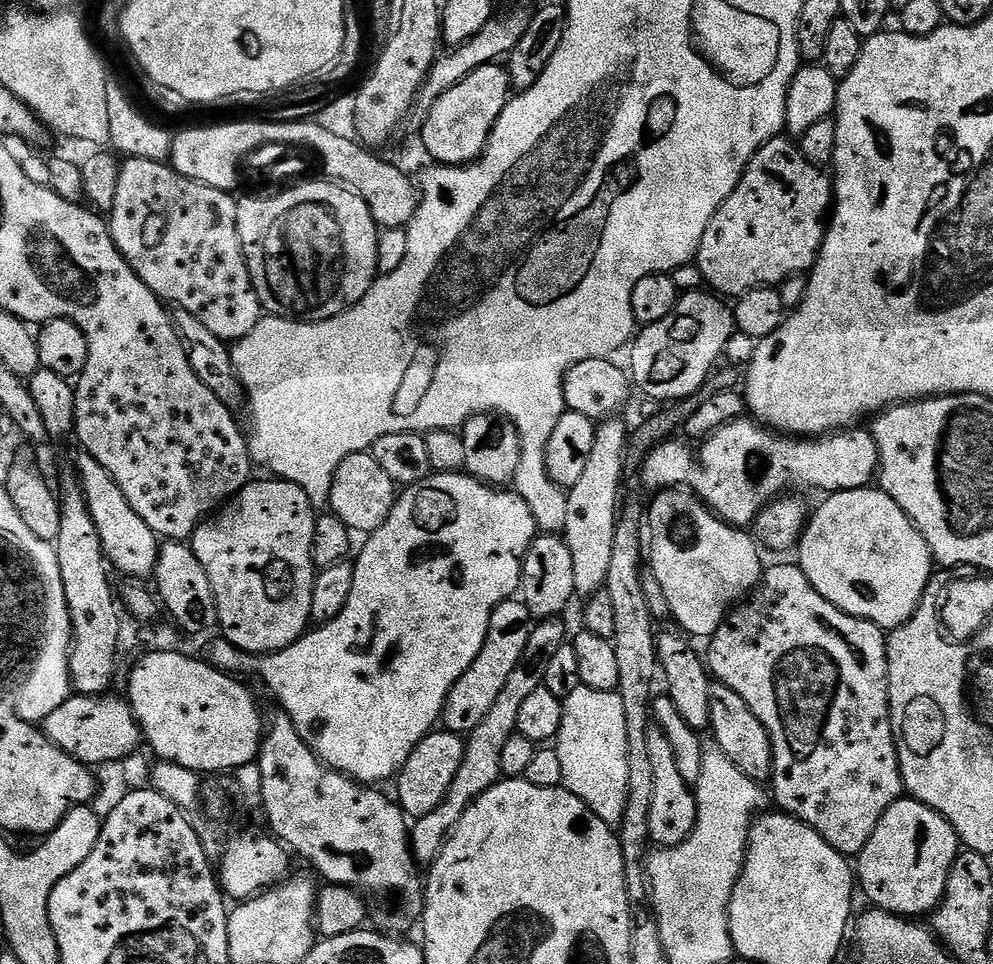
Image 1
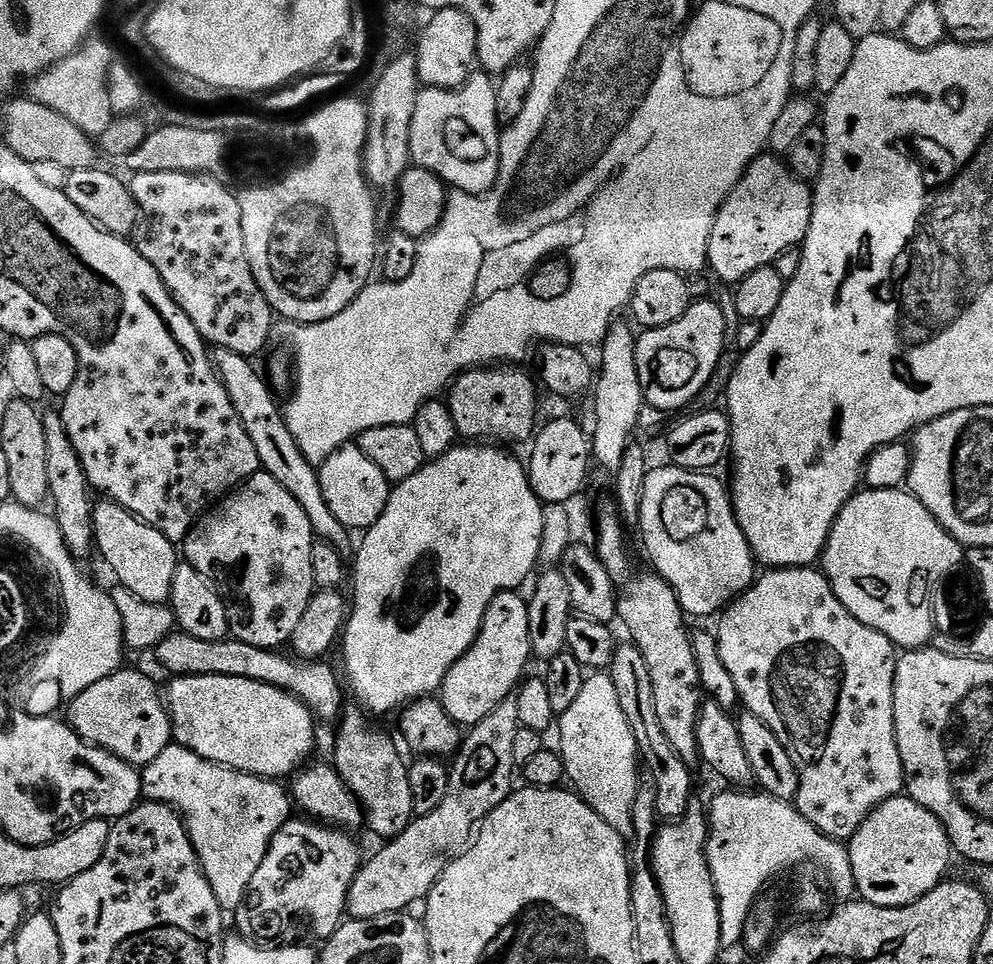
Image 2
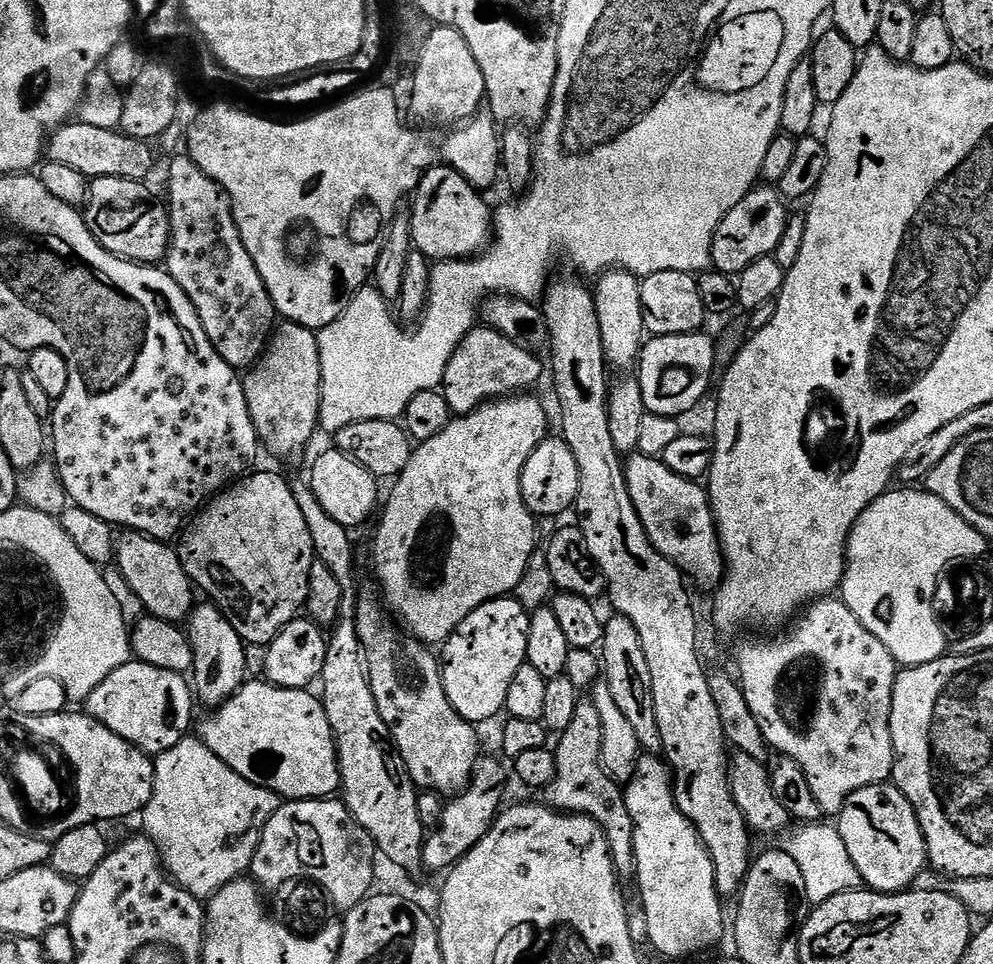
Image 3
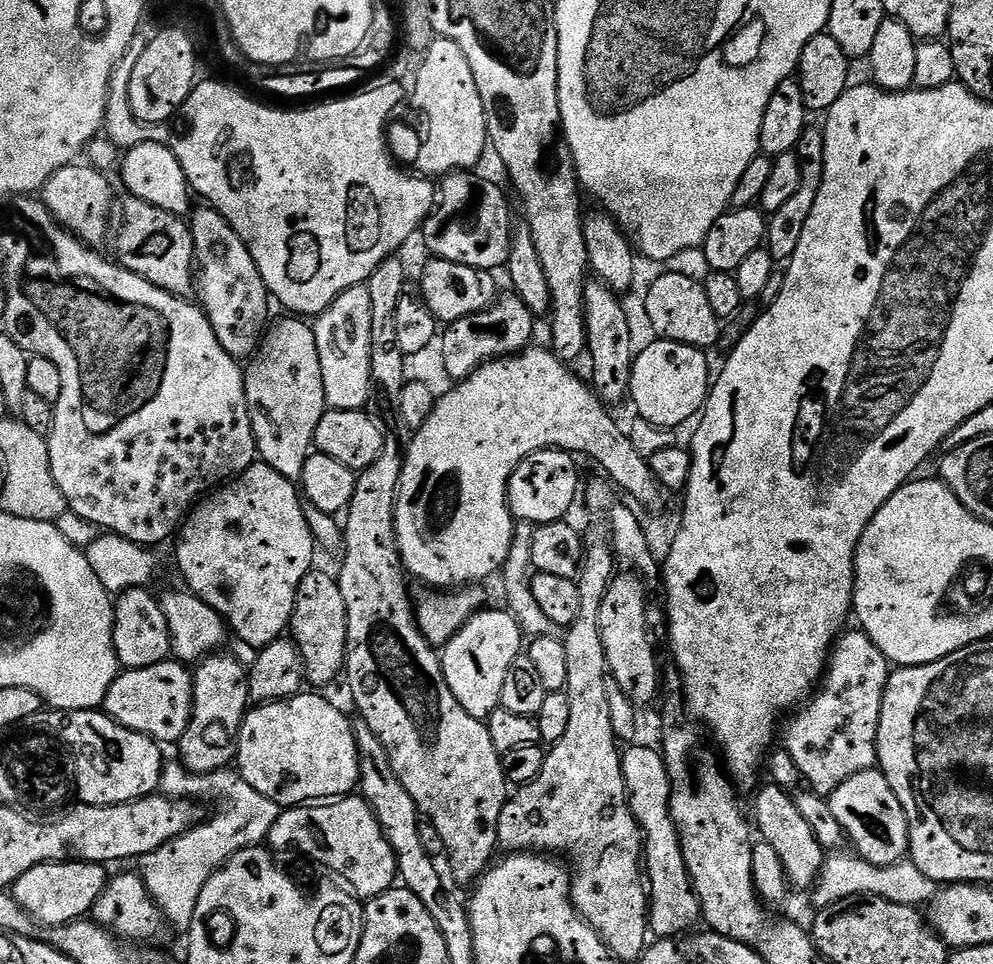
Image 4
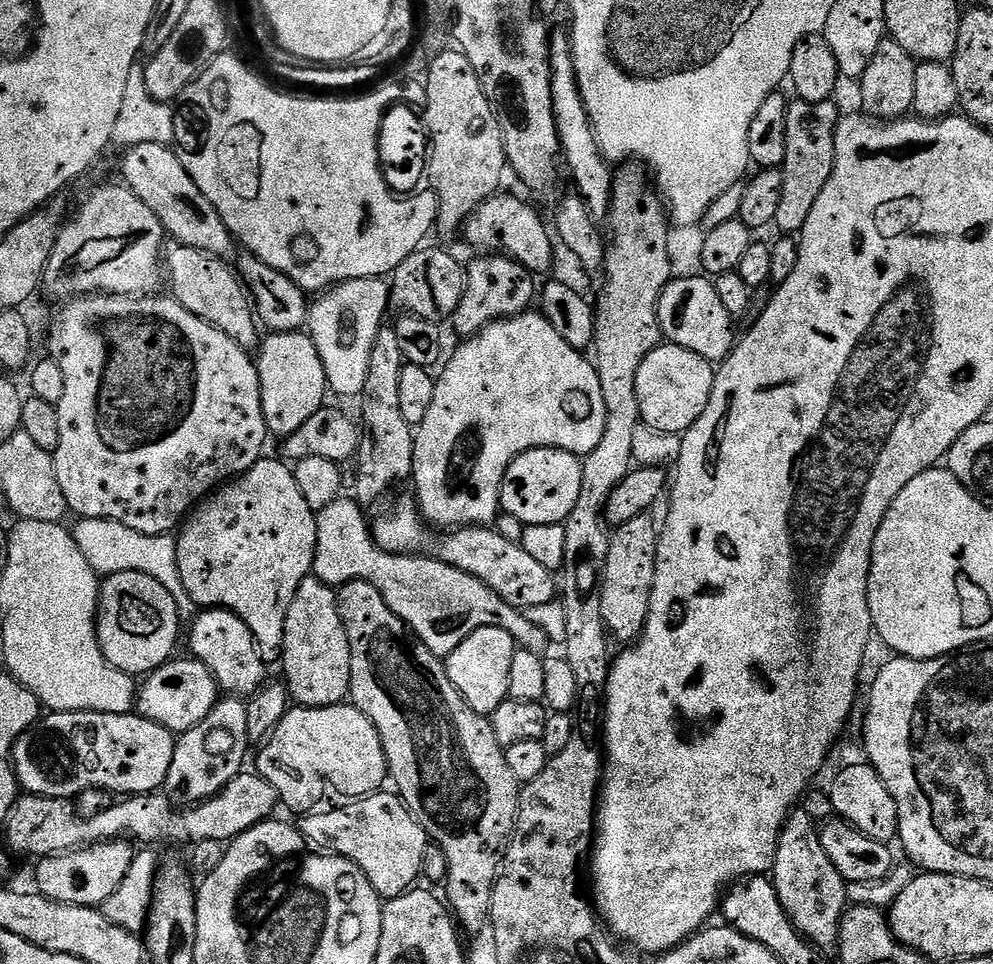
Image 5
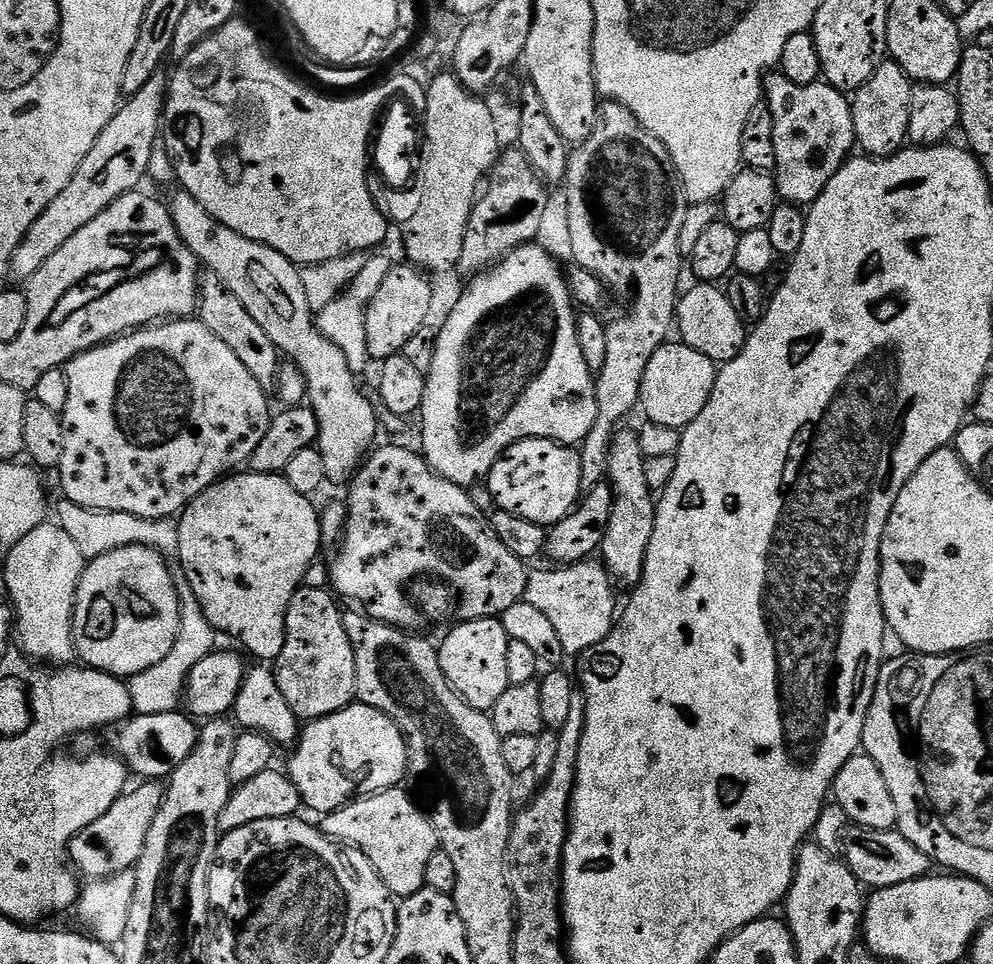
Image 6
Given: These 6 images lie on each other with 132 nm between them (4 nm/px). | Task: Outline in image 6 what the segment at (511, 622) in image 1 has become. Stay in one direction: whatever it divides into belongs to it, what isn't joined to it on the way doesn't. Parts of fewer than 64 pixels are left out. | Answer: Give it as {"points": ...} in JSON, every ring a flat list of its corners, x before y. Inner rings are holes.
{"points":[[499,619,465,620,439,645,440,665,446,682,470,705,485,714,506,694,509,688,506,674,506,646,509,638]]}

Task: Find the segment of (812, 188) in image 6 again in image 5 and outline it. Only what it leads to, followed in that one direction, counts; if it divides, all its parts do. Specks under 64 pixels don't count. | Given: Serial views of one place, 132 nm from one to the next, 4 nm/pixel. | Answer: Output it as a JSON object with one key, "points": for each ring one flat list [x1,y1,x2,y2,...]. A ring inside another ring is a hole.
{"points":[[793,99,788,106,786,114,786,158,784,159,784,167,782,169,784,178,782,180,782,202,778,202,778,214,776,215,775,231,780,231,780,234,799,234,806,226,806,218,810,218,810,209,813,208,814,202,818,202,818,194,822,194,826,182,830,182,830,174,834,170,834,162,836,161,836,127,840,125,842,112,835,108,835,103,832,100,826,102,806,102,805,100]]}

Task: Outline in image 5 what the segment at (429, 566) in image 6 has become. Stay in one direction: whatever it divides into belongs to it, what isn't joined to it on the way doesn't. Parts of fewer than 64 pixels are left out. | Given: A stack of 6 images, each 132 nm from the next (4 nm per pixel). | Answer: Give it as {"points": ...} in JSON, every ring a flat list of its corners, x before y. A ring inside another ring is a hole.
{"points":[[412,498,398,501,385,516,378,517,376,521,373,519,370,527,371,537,382,552,436,557,442,563,480,579,514,608,527,610,534,606,546,606,557,599,558,580,553,569,542,566,542,562,537,562,531,554,526,554,519,542,506,539,491,527,469,526,441,534,433,530,420,515,420,509]]}

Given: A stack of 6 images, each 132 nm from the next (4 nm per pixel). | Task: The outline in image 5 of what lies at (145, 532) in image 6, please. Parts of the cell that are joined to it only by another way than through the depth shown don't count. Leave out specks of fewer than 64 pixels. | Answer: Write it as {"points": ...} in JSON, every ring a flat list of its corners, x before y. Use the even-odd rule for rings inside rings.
{"points":[[80,518,75,522,76,528,71,529,72,537,74,542,78,542,78,550,82,550,82,558,90,562,97,577,107,578,123,572,146,574,154,578,154,582,162,582,162,586,170,590,170,598,174,598,180,613,188,612,190,601,186,586,182,586,182,574,178,570,175,535,138,534,138,530,130,530,130,526,106,518]]}

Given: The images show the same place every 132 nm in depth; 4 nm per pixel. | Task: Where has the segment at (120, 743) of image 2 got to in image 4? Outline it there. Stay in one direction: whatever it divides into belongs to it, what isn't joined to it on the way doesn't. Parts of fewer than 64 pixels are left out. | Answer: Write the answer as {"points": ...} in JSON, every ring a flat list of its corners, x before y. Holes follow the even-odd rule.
{"points":[[165,662,121,671,103,702,107,715,161,745,175,745,192,717,192,672,183,663]]}

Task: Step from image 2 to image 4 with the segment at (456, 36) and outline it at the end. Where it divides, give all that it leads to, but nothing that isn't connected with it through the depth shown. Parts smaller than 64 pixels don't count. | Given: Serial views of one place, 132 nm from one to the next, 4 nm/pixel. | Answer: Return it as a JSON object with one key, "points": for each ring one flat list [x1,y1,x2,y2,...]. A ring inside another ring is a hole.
{"points":[[433,40,414,83,412,104,424,112,423,140,415,167,428,178,443,178,450,172,475,169,484,151,487,153,490,148,488,123,482,94,478,94,478,82,474,82,474,70,470,70,470,62,466,62,466,54,462,54,458,42]]}

